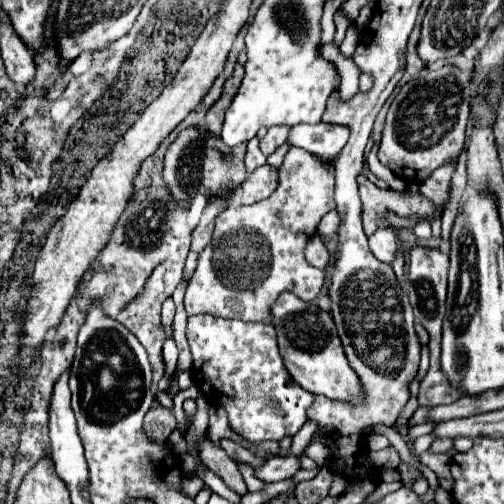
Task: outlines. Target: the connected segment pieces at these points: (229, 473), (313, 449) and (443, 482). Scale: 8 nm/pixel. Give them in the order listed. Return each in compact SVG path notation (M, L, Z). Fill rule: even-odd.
M205 431L205 435L203 435L197 451L199 451L201 461L203 461L213 473L217 473L233 491L237 491L239 495L245 495L245 493L247 493L247 487L245 487L245 481L243 481L243 477L241 477L241 473L239 473L239 469L237 469L237 463L235 463L221 447L217 447L217 445L213 445L213 443L209 441L209 433L207 433L207 431Z
M311 443L307 449L305 449L305 455L309 455L317 465L325 465L327 459L329 459L329 453L325 451L325 447L321 443Z
M425 451L420 455L420 461L437 475L439 485L452 493L453 479L450 474L450 457L447 454L433 454Z

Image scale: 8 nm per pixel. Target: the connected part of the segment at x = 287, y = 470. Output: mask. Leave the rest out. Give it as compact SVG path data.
M295 455L289 457L269 457L261 467L255 467L255 477L261 479L263 483L271 483L271 481L283 481L289 479L289 475L293 475L293 471L297 471L299 459Z

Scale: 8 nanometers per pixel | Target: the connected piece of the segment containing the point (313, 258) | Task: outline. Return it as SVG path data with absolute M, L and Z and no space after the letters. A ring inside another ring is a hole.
M313 235L313 237L309 239L309 243L307 243L307 247L305 247L305 259L307 259L313 267L325 271L327 261L329 261L329 253L327 253L327 247L323 245L323 241L321 241L319 235Z

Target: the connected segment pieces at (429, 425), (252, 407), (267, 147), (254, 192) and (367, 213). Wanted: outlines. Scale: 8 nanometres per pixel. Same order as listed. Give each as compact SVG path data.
M427 419L425 423L417 423L417 425L413 425L411 431L409 431L409 439L415 439L415 437L421 437L421 435L427 435L429 431L433 431L433 427L435 427L435 423L433 423L431 419Z
M191 315L187 339L197 387L213 405L219 403L227 411L229 427L239 437L257 445L295 435L303 427L305 411L315 396L289 379L289 371L281 363L273 325Z
M281 125L271 127L271 129L267 131L267 135L259 141L259 147L261 147L263 155L271 155L279 145L283 145L287 133L289 133L289 127L281 127Z
M263 165L263 167L255 169L245 179L245 183L241 185L241 203L251 205L251 203L257 203L257 201L265 199L277 189L277 185L279 185L277 169L273 169L269 165Z
M359 175L357 183L361 195L361 221L367 237L381 227L413 229L419 217L433 219L433 203L423 195L383 191L365 175Z

